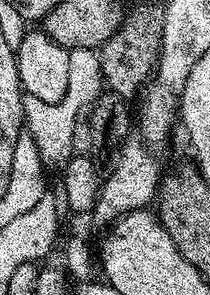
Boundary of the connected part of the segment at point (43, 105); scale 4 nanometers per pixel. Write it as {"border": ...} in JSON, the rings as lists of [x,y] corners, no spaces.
{"border":[[[74,49],[68,52],[70,84],[62,101],[56,104],[44,102],[34,97],[33,94],[25,94],[23,97],[23,115],[27,134],[34,138],[38,147],[39,156],[42,157],[45,168],[63,168],[74,154],[73,137],[77,119],[100,98],[104,91],[103,75],[99,65],[96,51],[88,49]]]}

